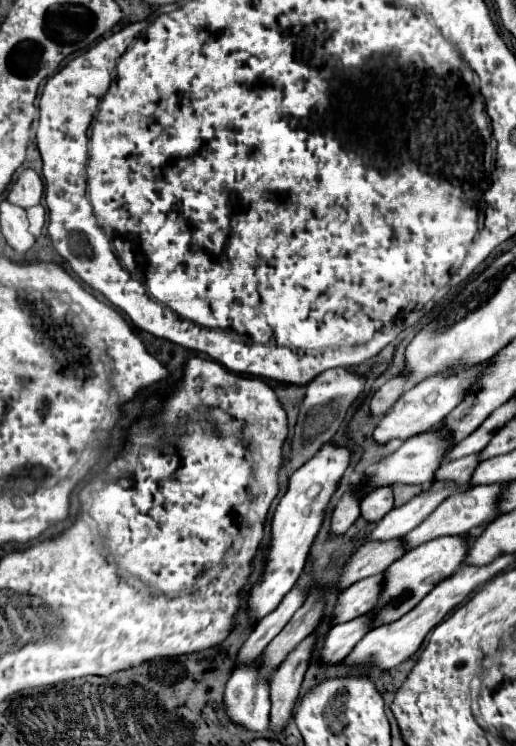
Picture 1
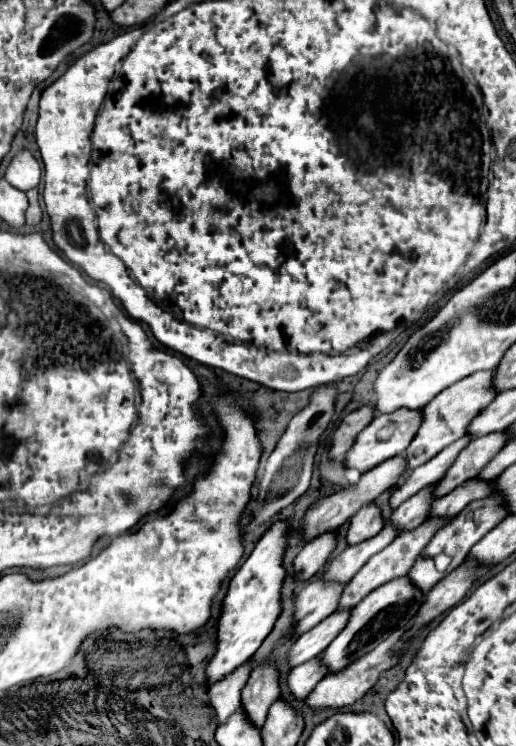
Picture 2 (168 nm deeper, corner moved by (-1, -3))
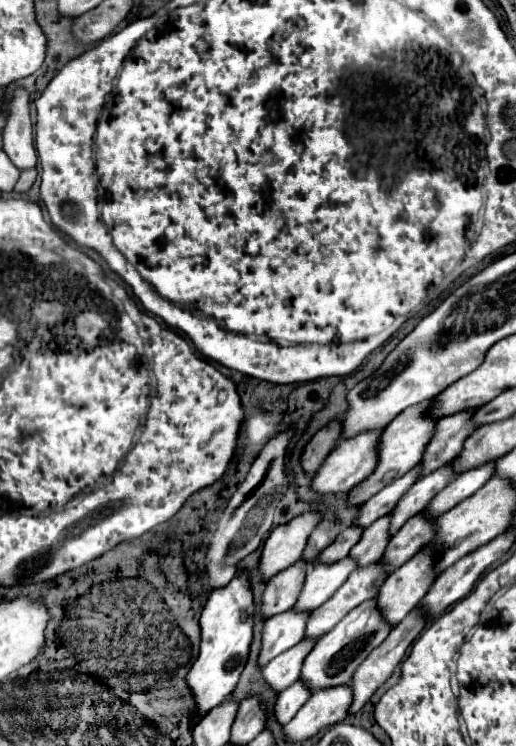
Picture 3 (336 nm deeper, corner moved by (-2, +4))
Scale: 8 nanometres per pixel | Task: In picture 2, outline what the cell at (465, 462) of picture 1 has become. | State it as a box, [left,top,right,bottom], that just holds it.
[389,484,437,534]

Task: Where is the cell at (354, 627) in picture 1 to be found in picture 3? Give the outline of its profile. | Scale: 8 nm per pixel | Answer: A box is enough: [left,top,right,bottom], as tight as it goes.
[276,679,310,725]

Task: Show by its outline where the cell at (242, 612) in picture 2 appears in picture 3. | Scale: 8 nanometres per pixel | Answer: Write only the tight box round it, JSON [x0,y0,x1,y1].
[188,571,254,723]

